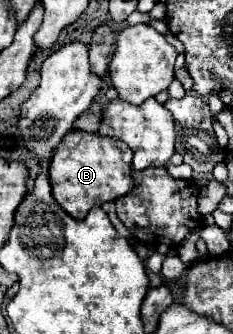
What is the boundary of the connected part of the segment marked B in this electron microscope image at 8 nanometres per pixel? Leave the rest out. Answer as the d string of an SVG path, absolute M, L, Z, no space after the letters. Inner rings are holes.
M70 130L54 150L50 184L56 202L72 218L84 218L92 206L120 198L132 190L132 150L116 138Z

